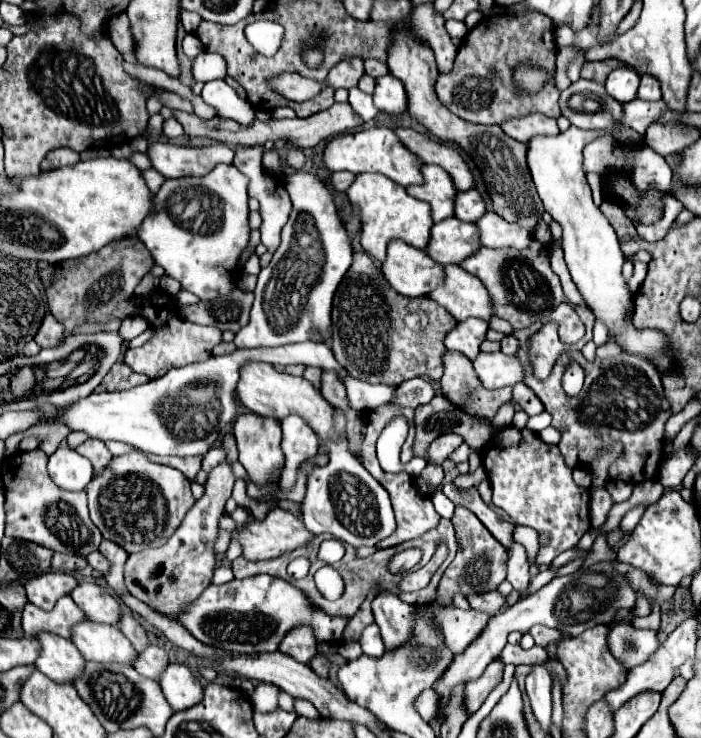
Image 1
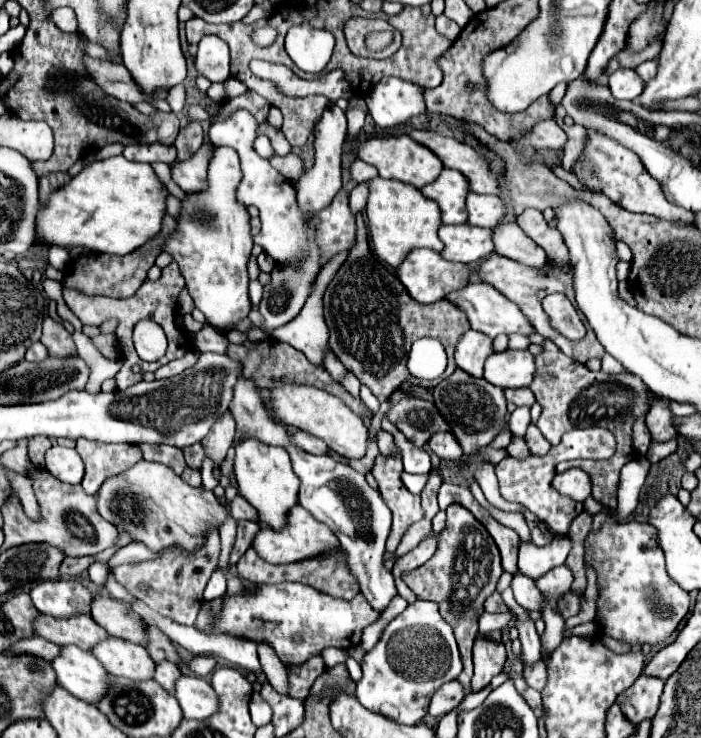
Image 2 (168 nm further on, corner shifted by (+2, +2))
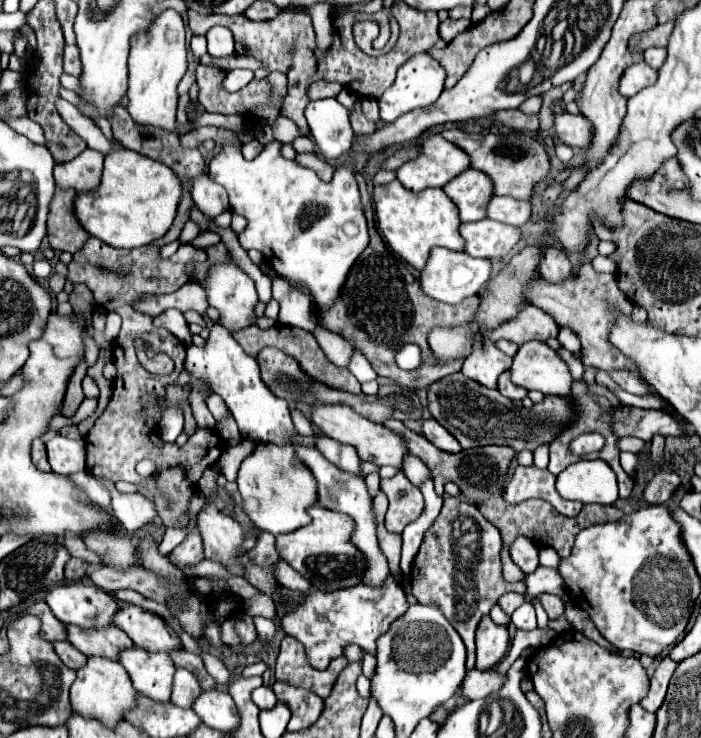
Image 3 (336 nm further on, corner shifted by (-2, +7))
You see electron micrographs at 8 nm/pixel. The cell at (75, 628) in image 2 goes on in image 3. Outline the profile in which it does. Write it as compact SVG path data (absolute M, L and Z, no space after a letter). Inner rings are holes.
M68 626L68 642L74 644L86 656L104 656L118 660L122 648L132 648L134 642L120 628L112 626L106 630L84 630L78 626Z

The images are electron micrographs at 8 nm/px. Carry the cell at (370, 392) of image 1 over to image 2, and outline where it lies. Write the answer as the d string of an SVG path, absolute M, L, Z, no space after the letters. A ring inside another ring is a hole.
M330 351L330 357L324 359L324 369L326 369L326 371L332 375L332 379L338 381L338 383L340 383L340 381L346 377L346 373L348 373L346 367L344 367L336 357L334 357L332 351Z

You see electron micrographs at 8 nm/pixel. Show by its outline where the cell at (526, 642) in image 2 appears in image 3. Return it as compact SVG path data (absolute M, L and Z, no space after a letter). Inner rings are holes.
M526 598L520 608L514 610L512 614L512 624L520 630L536 630L536 612L532 602Z

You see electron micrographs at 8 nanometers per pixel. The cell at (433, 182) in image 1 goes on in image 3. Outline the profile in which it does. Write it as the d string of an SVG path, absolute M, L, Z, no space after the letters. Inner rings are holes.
M470 168L444 186L444 192L460 210L462 222L478 222L486 218L486 204L494 196L490 178L484 172Z

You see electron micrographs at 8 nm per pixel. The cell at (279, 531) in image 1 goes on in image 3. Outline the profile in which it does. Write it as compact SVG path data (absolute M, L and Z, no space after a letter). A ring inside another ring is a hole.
M320 504L310 508L312 522L304 528L298 528L296 532L276 536L276 548L296 572L306 576L310 580L310 592L324 590L334 592L342 588L350 588L356 584L362 584L362 576L366 572L366 562L362 560L362 554L352 546L350 532L354 532L354 520L350 516L340 512L330 512L322 508Z

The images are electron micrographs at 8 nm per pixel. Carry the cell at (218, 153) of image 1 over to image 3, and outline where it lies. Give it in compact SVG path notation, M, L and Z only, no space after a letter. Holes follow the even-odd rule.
M202 174L194 180L192 198L194 198L198 210L208 218L216 218L218 214L222 214L230 208L226 190L222 186L214 184L208 174Z

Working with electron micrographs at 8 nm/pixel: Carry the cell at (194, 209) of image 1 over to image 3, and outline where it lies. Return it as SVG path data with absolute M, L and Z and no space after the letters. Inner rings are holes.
M236 262L212 266L204 290L210 306L220 312L218 322L230 332L254 324L254 304L258 302L258 294L252 278L244 274Z

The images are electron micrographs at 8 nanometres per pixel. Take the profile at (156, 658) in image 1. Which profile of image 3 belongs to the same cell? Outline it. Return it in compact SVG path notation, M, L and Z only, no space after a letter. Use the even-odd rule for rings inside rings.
M184 668L176 670L174 676L174 690L172 690L172 704L180 708L192 708L194 700L202 694L202 688L196 676Z

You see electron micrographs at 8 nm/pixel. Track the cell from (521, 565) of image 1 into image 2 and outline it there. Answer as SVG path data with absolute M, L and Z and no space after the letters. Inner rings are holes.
M514 573L514 579L512 579L512 591L514 591L514 597L516 601L526 609L526 611L538 611L540 609L540 589L536 587L536 581L526 577L524 573Z

